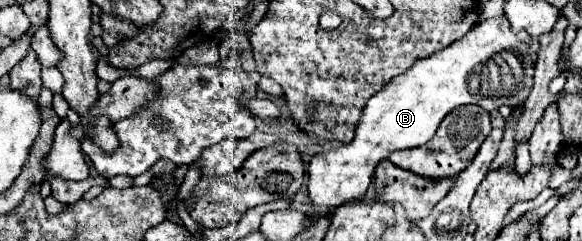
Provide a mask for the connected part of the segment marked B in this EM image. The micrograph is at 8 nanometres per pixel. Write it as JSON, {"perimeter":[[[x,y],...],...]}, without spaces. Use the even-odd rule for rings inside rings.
{"perimeter":[[[506,17],[486,19],[474,25],[462,39],[428,55],[426,59],[418,59],[408,71],[386,83],[382,91],[366,103],[354,141],[336,151],[312,157],[308,167],[308,193],[316,205],[316,213],[310,217],[308,225],[320,215],[328,215],[328,209],[332,207],[362,199],[374,175],[374,167],[392,151],[428,143],[440,121],[452,109],[470,103],[480,105],[486,111],[494,111],[500,105],[518,105],[512,91],[504,91],[502,79],[510,67],[500,53],[512,49],[512,45],[526,45],[528,39],[528,33],[514,33]]]}

